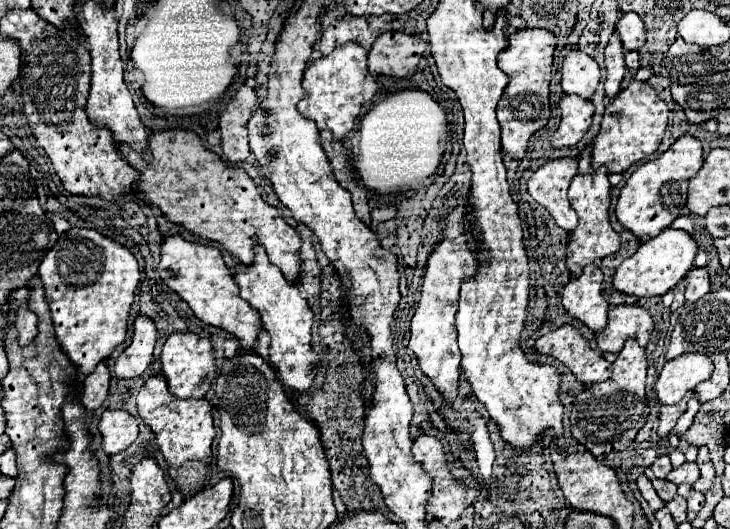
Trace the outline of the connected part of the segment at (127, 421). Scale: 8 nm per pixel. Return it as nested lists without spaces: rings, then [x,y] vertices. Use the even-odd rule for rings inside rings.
[[[105,410],[99,422],[99,432],[103,436],[103,450],[107,454],[123,452],[139,434],[137,420],[125,410]]]

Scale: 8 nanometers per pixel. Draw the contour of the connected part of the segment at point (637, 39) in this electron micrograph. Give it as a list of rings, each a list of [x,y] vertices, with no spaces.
[[[625,12],[625,14],[619,18],[615,30],[617,30],[617,34],[621,36],[623,48],[625,48],[627,52],[639,50],[639,48],[645,44],[645,34],[647,34],[647,30],[645,30],[645,26],[643,26],[643,20],[641,20],[639,14],[635,14],[635,12]]]

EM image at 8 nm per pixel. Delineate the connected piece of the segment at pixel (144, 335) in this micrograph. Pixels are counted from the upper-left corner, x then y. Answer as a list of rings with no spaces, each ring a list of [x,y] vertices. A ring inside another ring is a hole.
[[[137,316],[131,344],[115,360],[117,378],[135,378],[147,370],[153,358],[155,336],[157,336],[157,330],[153,320],[147,316]]]

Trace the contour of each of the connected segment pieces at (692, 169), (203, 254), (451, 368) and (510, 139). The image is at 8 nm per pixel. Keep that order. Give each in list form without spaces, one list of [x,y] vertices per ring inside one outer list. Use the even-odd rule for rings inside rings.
[[[691,134],[677,138],[667,152],[663,152],[659,158],[651,162],[641,164],[631,174],[627,184],[621,188],[619,202],[615,206],[617,220],[637,238],[657,236],[661,230],[669,228],[669,224],[683,212],[687,198],[687,180],[701,170],[701,164],[703,164],[701,142]]]
[[[169,236],[161,244],[161,262],[157,270],[161,280],[191,306],[199,320],[237,336],[241,340],[241,348],[251,348],[255,344],[261,330],[259,314],[239,296],[237,282],[215,246],[189,242],[181,236]]]
[[[457,236],[455,240],[439,242],[435,250],[429,254],[425,274],[423,274],[421,298],[417,302],[417,310],[411,320],[409,348],[415,352],[423,374],[427,374],[433,380],[433,384],[443,392],[445,402],[455,400],[457,380],[459,380],[461,352],[457,348],[457,332],[455,332],[459,290],[463,278],[473,276],[475,268],[477,268],[477,258],[475,252],[469,248],[467,236]]]
[[[523,28],[509,36],[509,46],[499,54],[499,68],[509,76],[509,84],[497,104],[497,120],[501,124],[503,152],[515,160],[525,156],[531,134],[549,120],[549,80],[555,46],[557,38],[553,32],[545,28]]]

